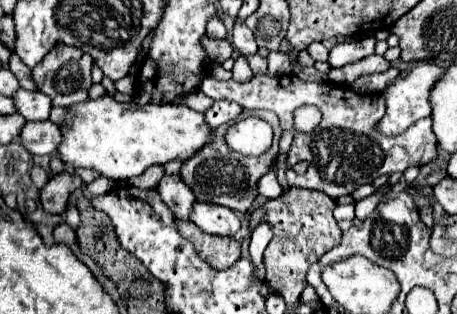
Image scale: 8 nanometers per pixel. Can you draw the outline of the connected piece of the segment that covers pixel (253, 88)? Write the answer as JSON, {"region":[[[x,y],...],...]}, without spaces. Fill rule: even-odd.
{"region":[[[256,75],[246,83],[218,81],[214,77],[204,77],[200,91],[214,101],[228,99],[238,103],[242,109],[268,109],[274,111],[280,119],[282,131],[292,129],[292,113],[300,105],[318,105],[322,111],[320,125],[310,133],[294,133],[292,147],[288,151],[288,169],[286,177],[292,187],[302,189],[316,189],[324,191],[328,197],[338,199],[340,195],[352,193],[352,189],[372,183],[372,179],[380,175],[404,173],[408,167],[422,167],[438,157],[436,135],[432,130],[432,119],[427,117],[408,127],[404,133],[396,137],[382,137],[374,131],[376,121],[380,121],[385,114],[385,100],[378,93],[356,93],[348,85],[336,83],[312,83],[302,81],[298,75]],[[298,161],[308,161],[310,167],[304,175],[296,175],[292,167]]]}

